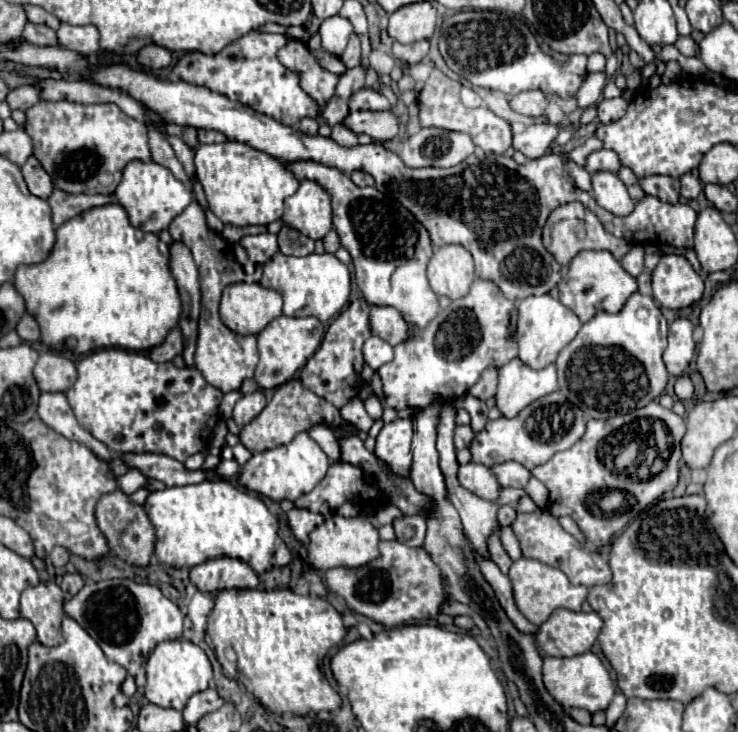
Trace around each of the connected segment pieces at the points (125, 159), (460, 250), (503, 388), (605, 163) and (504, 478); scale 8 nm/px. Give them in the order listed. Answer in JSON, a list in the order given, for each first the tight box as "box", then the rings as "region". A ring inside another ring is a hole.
[{"box":[26,100,150,194],"region":[[[68,100],[60,102],[38,102],[26,112],[26,132],[34,140],[34,156],[50,174],[56,188],[72,194],[112,194],[118,182],[122,180],[122,170],[132,160],[150,162],[150,148],[146,126],[132,116],[126,116],[116,104],[72,104]],[[102,174],[112,174],[112,180],[104,180]]]},{"box":[428,244,474,300],"region":[[[448,244],[434,250],[434,256],[428,264],[428,280],[436,296],[458,300],[460,296],[468,294],[474,278],[472,254],[464,246]]]},{"box":[496,358,558,418],"region":[[[514,358],[500,368],[496,406],[502,416],[514,418],[528,404],[554,390],[558,390],[554,364],[534,370],[528,368],[520,358]]]},{"box":[585,150,620,172],"region":[[[598,150],[592,156],[588,156],[585,166],[588,172],[598,172],[598,170],[610,170],[610,172],[618,172],[620,168],[620,160],[616,156],[616,152],[612,150]]]},{"box":[490,462,530,488],"region":[[[504,462],[490,466],[490,472],[496,476],[500,488],[524,488],[530,480],[530,470],[526,470],[522,464],[516,462]]]}]

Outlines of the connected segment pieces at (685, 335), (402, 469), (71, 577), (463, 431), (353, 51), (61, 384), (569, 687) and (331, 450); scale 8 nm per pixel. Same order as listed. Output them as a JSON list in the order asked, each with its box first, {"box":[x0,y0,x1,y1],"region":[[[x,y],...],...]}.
[{"box":[664,318,696,376],"region":[[[686,318],[674,320],[668,328],[668,346],[664,350],[664,364],[672,376],[682,376],[694,356],[696,342],[692,338],[692,328],[694,328],[692,322]]]},{"box":[376,420,412,476],"region":[[[394,420],[384,424],[376,438],[376,456],[388,460],[388,466],[400,474],[408,476],[412,464],[410,452],[412,440],[412,422],[410,420]]]},{"box":[62,574,84,596],"region":[[[66,574],[64,580],[62,580],[62,590],[68,596],[74,596],[82,586],[84,586],[84,580],[82,580],[80,574]]]},{"box":[454,426,474,450],"region":[[[458,426],[456,432],[454,432],[454,446],[456,446],[456,450],[462,450],[462,448],[470,446],[472,438],[474,438],[474,432],[472,432],[470,426]]]},{"box":[340,34,360,68],"region":[[[352,34],[352,36],[350,36],[348,48],[346,48],[346,52],[340,56],[340,60],[342,60],[348,68],[354,68],[354,66],[360,64],[360,36],[358,36],[358,34]]]},{"box":[34,352,76,392],"region":[[[44,352],[34,366],[34,378],[42,392],[66,392],[76,382],[76,366],[64,356]]]},{"box":[544,652,616,714],"region":[[[584,652],[572,658],[546,656],[544,658],[544,686],[552,694],[552,698],[560,702],[564,708],[584,708],[592,714],[596,710],[606,710],[616,692],[608,670],[604,668],[602,660],[592,652]]]},{"box":[308,426,340,462],"region":[[[314,426],[314,428],[308,430],[308,434],[324,448],[326,456],[328,456],[332,462],[338,462],[338,460],[340,460],[340,444],[338,444],[336,436],[334,436],[328,428],[324,428],[324,426]]]}]

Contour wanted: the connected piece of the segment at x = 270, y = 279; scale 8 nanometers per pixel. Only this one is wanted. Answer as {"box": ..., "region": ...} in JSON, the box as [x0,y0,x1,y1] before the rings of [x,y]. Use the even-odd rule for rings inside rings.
{"box":[260,252,350,318],"region":[[[278,252],[276,256],[272,256],[272,260],[264,264],[260,284],[266,288],[274,288],[282,294],[284,298],[282,312],[286,316],[296,316],[302,308],[304,312],[314,308],[312,312],[316,312],[318,318],[326,318],[326,314],[330,314],[332,318],[348,304],[350,298],[350,270],[334,254],[328,252],[308,254],[304,258],[284,256],[282,252]]]}

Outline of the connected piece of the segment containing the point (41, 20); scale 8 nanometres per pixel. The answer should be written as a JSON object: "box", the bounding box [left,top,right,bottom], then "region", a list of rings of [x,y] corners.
{"box":[24,6,62,30],"region":[[[24,6],[24,10],[26,10],[26,14],[28,14],[28,20],[32,22],[32,24],[46,24],[46,26],[50,26],[52,30],[56,30],[62,22],[54,16],[54,14],[50,14],[50,12],[46,12],[44,8],[40,8],[40,6]]]}

